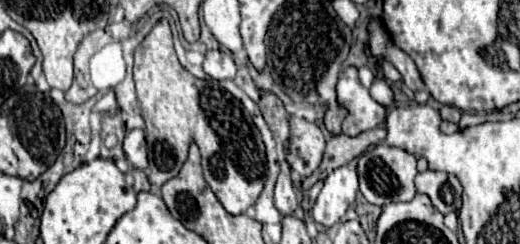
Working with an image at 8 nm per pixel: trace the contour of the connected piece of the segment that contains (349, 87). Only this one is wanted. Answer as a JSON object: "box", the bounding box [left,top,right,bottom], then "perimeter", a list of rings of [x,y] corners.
{"box":[337,68,385,136],"perimeter":[[[345,68],[337,82],[337,100],[349,110],[343,122],[343,134],[357,136],[363,130],[385,122],[385,108],[375,102],[357,78],[357,68]]]}

